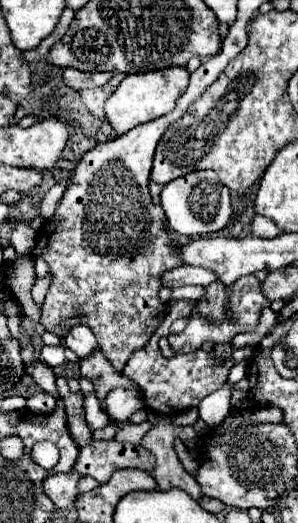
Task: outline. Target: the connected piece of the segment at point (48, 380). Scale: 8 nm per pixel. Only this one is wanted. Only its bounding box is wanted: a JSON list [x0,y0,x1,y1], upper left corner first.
[27,363,57,397]

